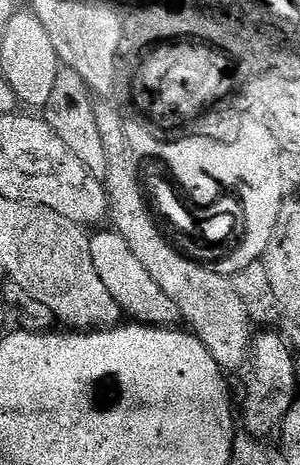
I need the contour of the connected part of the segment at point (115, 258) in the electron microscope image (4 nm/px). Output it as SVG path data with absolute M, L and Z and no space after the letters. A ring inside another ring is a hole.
M107 229L99 235L91 234L90 252L92 265L96 265L96 273L100 273L100 281L104 281L108 293L116 297L116 305L120 305L120 309L131 320L151 327L173 328L177 324L174 322L182 319L180 309L176 309L176 301L172 301L172 297L168 297L168 293L164 293L164 289L160 289L160 285L152 281L148 269L140 265L132 249L128 249L128 241L124 241L124 237L120 237L117 231Z

